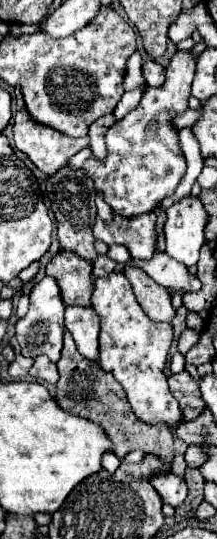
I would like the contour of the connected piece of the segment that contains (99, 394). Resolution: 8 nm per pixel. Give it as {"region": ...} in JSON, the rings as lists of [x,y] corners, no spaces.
{"region":[[[68,331],[64,335],[62,357],[56,363],[56,367],[60,373],[60,379],[56,383],[58,405],[72,415],[78,415],[82,419],[94,421],[100,427],[104,427],[106,433],[110,435],[110,439],[114,441],[114,453],[118,459],[124,459],[134,449],[142,449],[144,453],[156,455],[160,461],[166,461],[166,463],[174,461],[174,433],[172,433],[172,429],[166,423],[150,425],[150,423],[140,421],[134,415],[134,411],[130,409],[130,403],[126,401],[126,393],[124,393],[122,385],[118,385],[118,381],[114,381],[114,377],[110,377],[110,373],[104,373],[90,359],[82,357]]]}

